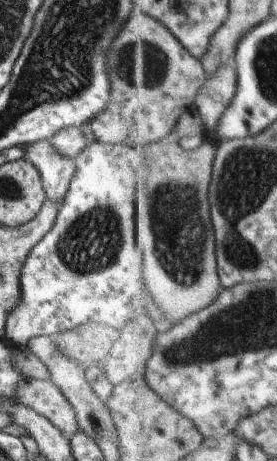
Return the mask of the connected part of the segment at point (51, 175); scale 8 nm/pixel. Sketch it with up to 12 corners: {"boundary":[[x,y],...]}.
{"boundary":[[51,140],[23,146],[23,158],[38,169],[46,197],[59,209],[76,161]]}

